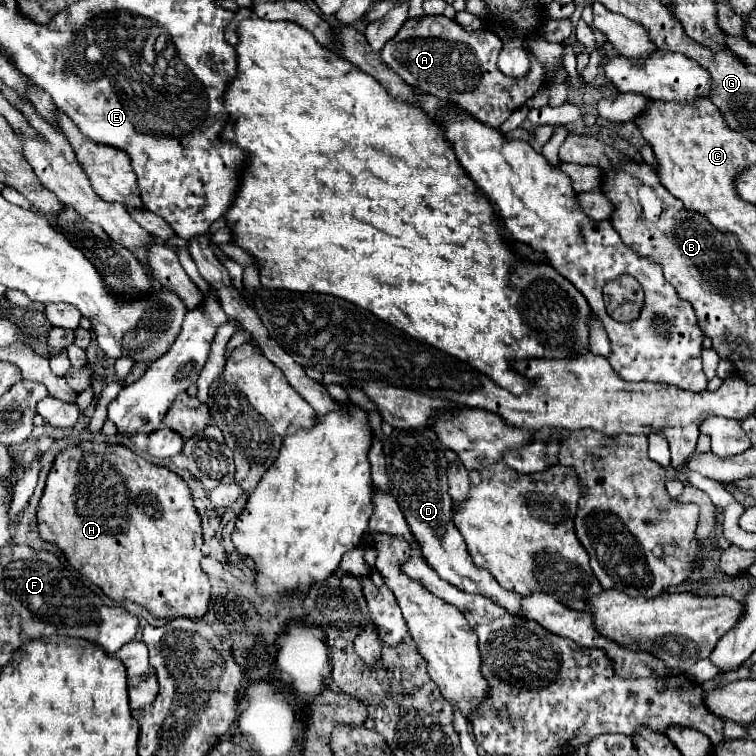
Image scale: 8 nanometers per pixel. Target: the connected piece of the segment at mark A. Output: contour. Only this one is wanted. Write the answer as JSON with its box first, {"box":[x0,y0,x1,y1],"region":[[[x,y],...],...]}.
{"box":[381,15,549,127],"region":[[[425,15],[407,19],[403,29],[399,29],[399,33],[383,47],[381,59],[411,87],[419,87],[429,95],[451,101],[491,127],[501,127],[515,109],[523,107],[527,99],[549,83],[549,69],[535,57],[529,57],[531,69],[525,77],[503,75],[497,69],[497,55],[501,49],[501,39],[489,29],[467,31],[445,15]]]}

